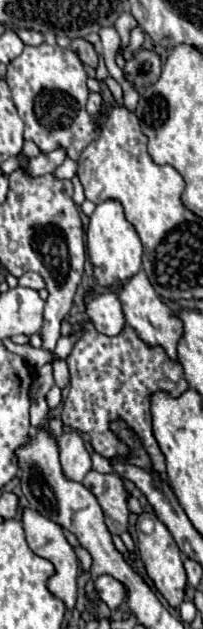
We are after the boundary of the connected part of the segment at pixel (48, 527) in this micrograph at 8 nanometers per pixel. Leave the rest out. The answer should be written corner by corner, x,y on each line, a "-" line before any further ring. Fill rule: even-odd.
23,508
23,512
21,512
21,524
23,524
25,536
27,536
29,548
31,548
37,556
47,558
47,560
55,566
55,570
57,570
57,574
55,574
55,576
49,580
49,584
47,584
49,590
65,602
67,610
73,610
73,608
75,608
75,602
77,602
79,560
77,560
77,556
75,556
73,546
67,542
63,528
61,528
59,524
55,524
53,520
49,520
47,516
41,516
41,514
39,514
37,510
33,510
33,508

